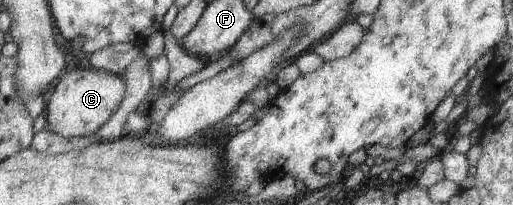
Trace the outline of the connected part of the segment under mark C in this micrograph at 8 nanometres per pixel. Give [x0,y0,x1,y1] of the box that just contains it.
[46,67,126,138]

